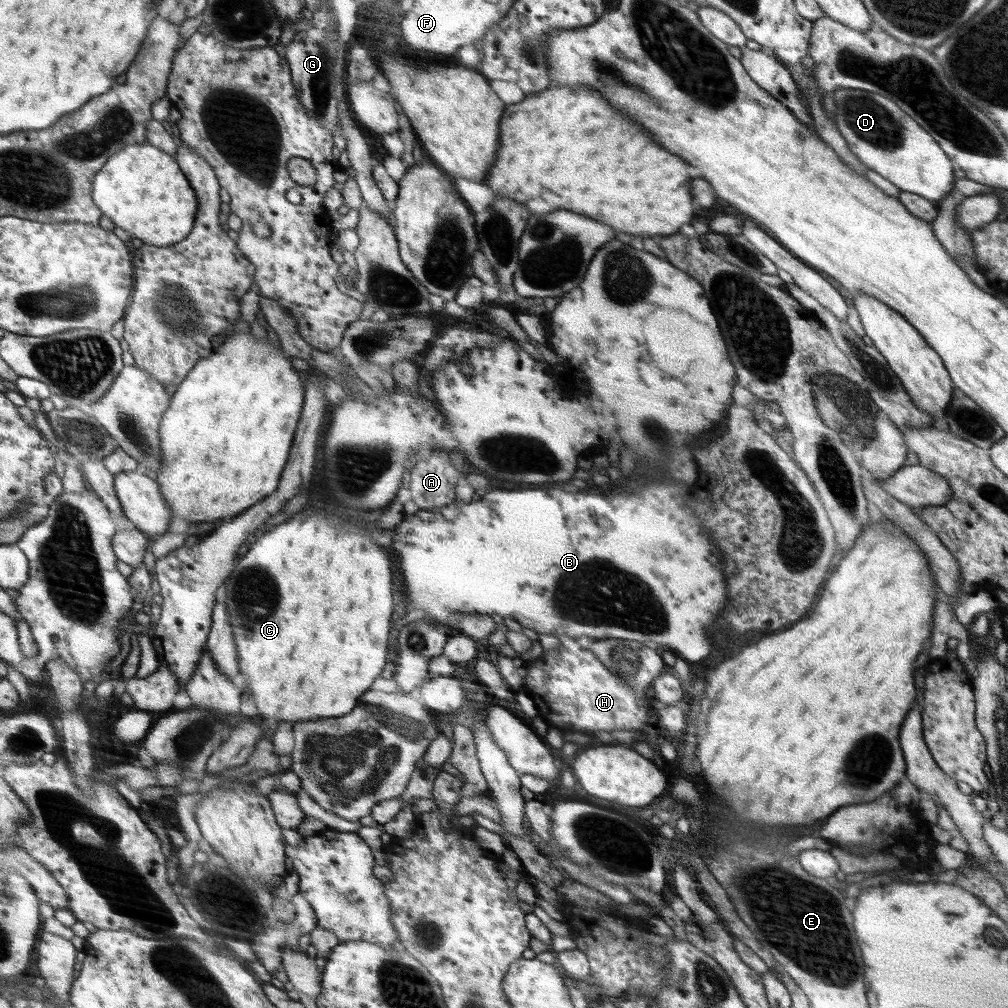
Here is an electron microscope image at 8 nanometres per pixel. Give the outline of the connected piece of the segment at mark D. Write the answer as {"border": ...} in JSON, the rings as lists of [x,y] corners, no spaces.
{"border":[[[842,88],[833,91],[835,125],[848,143],[848,148],[869,168],[887,178],[902,191],[913,192],[928,200],[938,202],[954,190],[956,177],[952,160],[940,148],[940,145],[917,122],[910,118],[897,104],[879,94],[857,88]]]}

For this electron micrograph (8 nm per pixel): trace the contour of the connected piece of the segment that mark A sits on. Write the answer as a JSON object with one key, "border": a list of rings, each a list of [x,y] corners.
{"border":[[[432,450],[432,456],[426,460],[416,460],[410,470],[411,500],[421,508],[440,508],[454,504],[454,488],[462,476],[460,470],[467,474],[468,466],[452,466],[448,450]]]}

